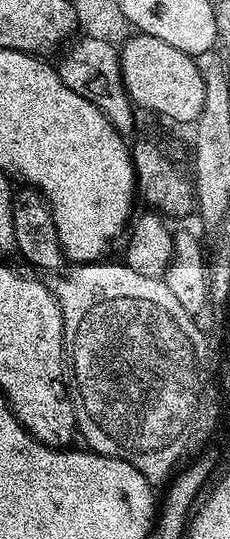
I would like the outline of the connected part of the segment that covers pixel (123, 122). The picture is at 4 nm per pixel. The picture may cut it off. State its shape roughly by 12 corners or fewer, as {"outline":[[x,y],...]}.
{"outline":[[80,37],[62,81],[117,131],[132,127],[118,47]]}

